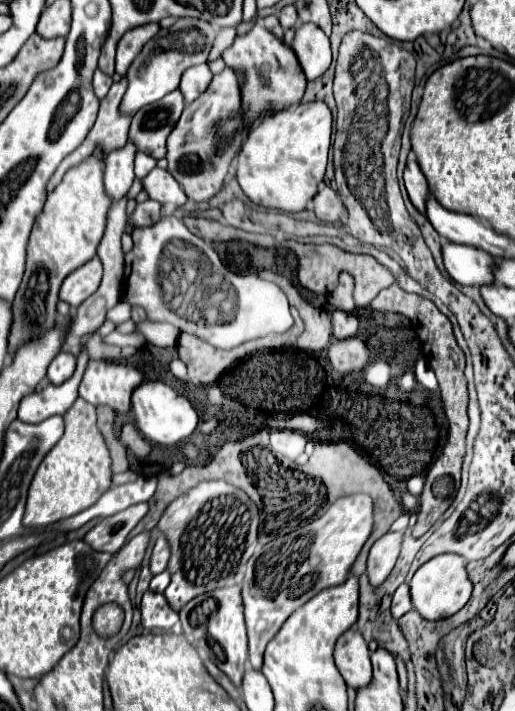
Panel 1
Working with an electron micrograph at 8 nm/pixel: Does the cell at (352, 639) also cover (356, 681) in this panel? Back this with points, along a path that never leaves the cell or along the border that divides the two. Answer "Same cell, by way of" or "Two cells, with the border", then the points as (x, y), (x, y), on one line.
Same cell, by way of (355, 660)

